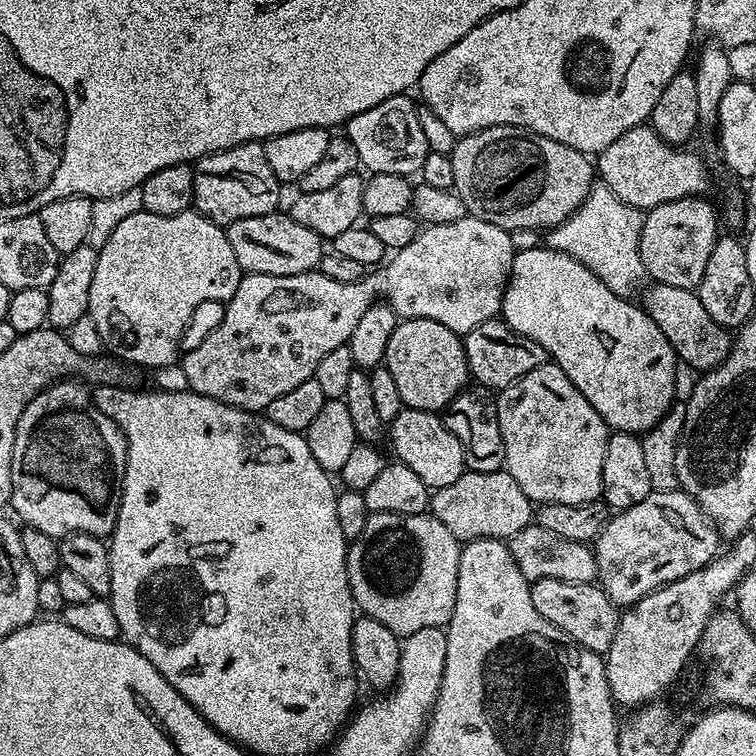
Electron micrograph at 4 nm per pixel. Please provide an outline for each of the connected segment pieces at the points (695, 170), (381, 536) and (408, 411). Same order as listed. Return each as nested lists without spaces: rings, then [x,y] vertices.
[[[641,126],[626,130],[606,150],[595,157],[594,168],[599,179],[622,202],[630,206],[647,210],[662,206],[662,202],[674,202],[687,196],[703,197],[708,188],[708,168],[692,152],[684,152],[683,147],[668,144],[650,126]]]
[[[423,512],[422,514],[371,513],[366,526],[362,526],[362,534],[358,534],[358,538],[348,545],[348,581],[350,582],[355,607],[367,619],[382,622],[382,626],[386,626],[386,630],[390,630],[395,636],[401,638],[412,636],[423,628],[444,628],[448,619],[454,614],[454,602],[458,594],[458,558],[460,557],[461,547],[461,541],[456,540],[454,534],[450,534],[450,530],[446,530],[446,526],[442,526],[442,522],[438,522],[438,518],[434,518],[428,512]]]
[[[403,407],[396,418],[386,428],[387,443],[392,443],[392,452],[399,463],[410,466],[429,490],[451,486],[466,471],[466,454],[462,454],[462,442],[450,434],[443,419],[437,413]]]

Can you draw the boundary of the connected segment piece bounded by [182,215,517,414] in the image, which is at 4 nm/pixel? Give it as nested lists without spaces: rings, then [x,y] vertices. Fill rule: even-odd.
[[[467,215],[458,218],[458,222],[421,227],[419,235],[408,246],[393,251],[383,266],[369,271],[358,282],[334,282],[334,278],[326,278],[326,274],[319,270],[293,276],[241,275],[240,285],[223,305],[224,317],[220,324],[214,325],[204,340],[183,353],[186,382],[189,389],[200,396],[214,398],[245,412],[263,413],[274,398],[315,377],[318,362],[322,362],[322,357],[330,354],[330,350],[338,350],[338,346],[348,343],[350,334],[354,334],[354,326],[358,326],[362,314],[366,314],[377,298],[388,303],[397,317],[433,320],[457,334],[474,330],[474,326],[482,326],[482,322],[487,320],[497,319],[501,315],[500,307],[516,253],[511,245],[511,233],[505,228]]]

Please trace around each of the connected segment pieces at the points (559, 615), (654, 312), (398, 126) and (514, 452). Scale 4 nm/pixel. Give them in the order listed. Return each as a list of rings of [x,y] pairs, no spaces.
[[[558,578],[534,580],[531,585],[530,598],[534,601],[534,610],[538,610],[542,618],[561,628],[575,644],[581,644],[591,652],[604,654],[608,651],[622,612],[600,587],[595,583],[562,582]]]
[[[652,282],[643,289],[643,296],[644,311],[650,318],[654,318],[658,330],[666,334],[666,342],[670,342],[676,351],[677,361],[681,365],[689,364],[690,367],[697,368],[697,373],[703,374],[717,368],[728,357],[728,352],[732,349],[733,333],[718,326],[718,322],[710,318],[706,306],[702,306],[699,295],[693,289]]]
[[[401,94],[394,98],[386,98],[386,102],[378,102],[378,106],[362,110],[362,114],[348,120],[347,138],[350,142],[354,142],[354,150],[358,150],[360,163],[365,169],[368,167],[369,173],[398,174],[412,178],[422,170],[422,162],[426,162],[429,150],[426,146],[426,134],[422,134],[422,122],[418,122],[417,101],[415,99],[412,101],[410,97],[411,95]]]
[[[551,362],[543,364],[538,366],[538,370],[530,370],[530,374],[518,378],[510,386],[499,389],[496,396],[496,409],[498,410],[498,426],[502,430],[502,442],[504,443],[504,468],[510,474],[510,478],[514,478],[514,482],[518,482],[518,486],[522,486],[522,494],[529,496],[537,505],[589,504],[592,500],[601,499],[602,462],[606,458],[606,442],[610,429],[598,414],[598,410],[594,410],[594,406],[590,406],[590,402],[586,402],[586,398],[577,390],[574,382],[570,382],[570,378],[566,378],[566,374],[562,374],[560,367]]]

